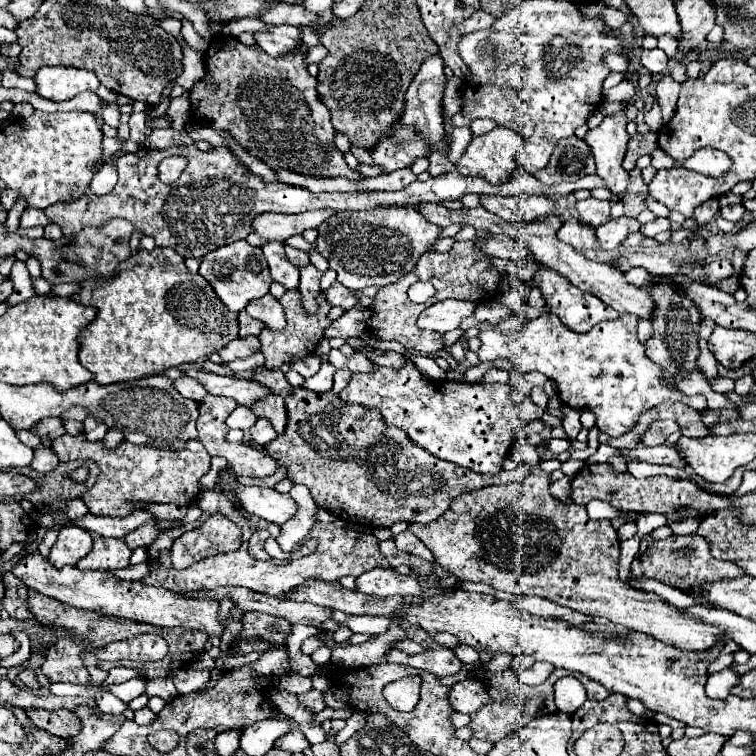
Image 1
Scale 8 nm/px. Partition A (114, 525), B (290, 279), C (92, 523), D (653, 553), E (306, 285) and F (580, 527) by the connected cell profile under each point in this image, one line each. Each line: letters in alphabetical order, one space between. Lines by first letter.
A C
B
D
E
F

